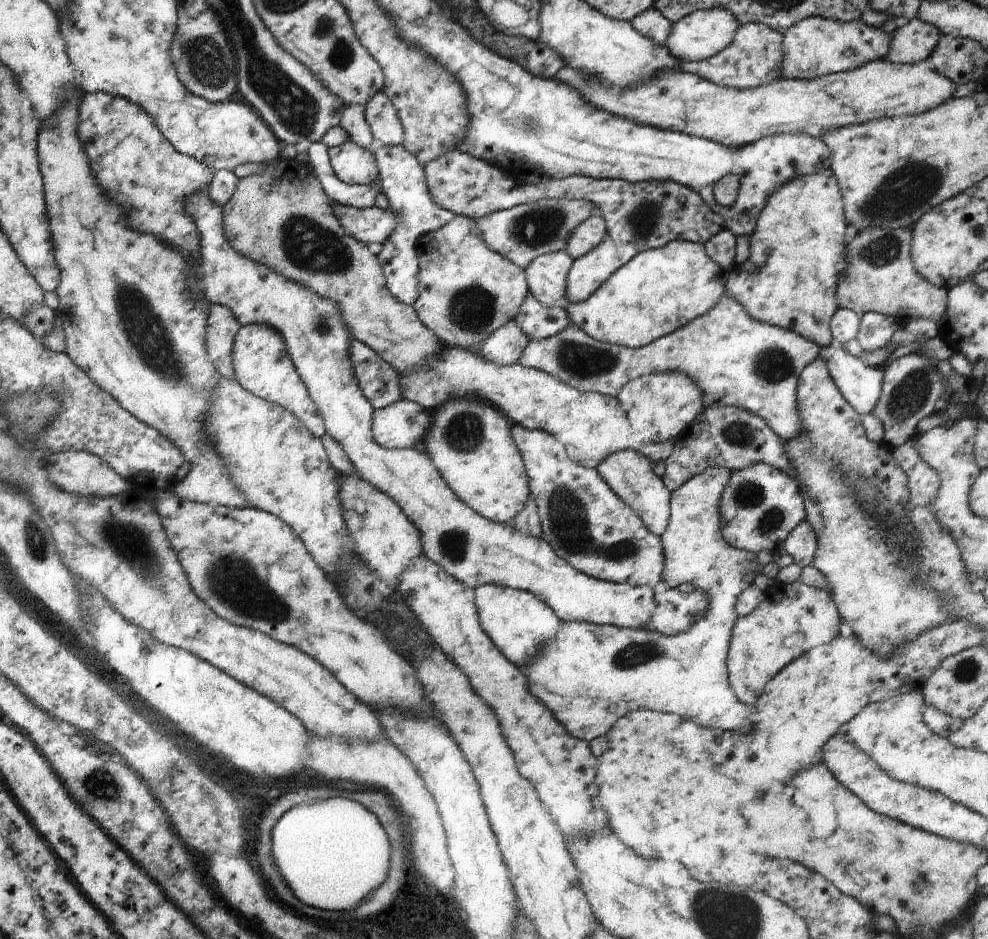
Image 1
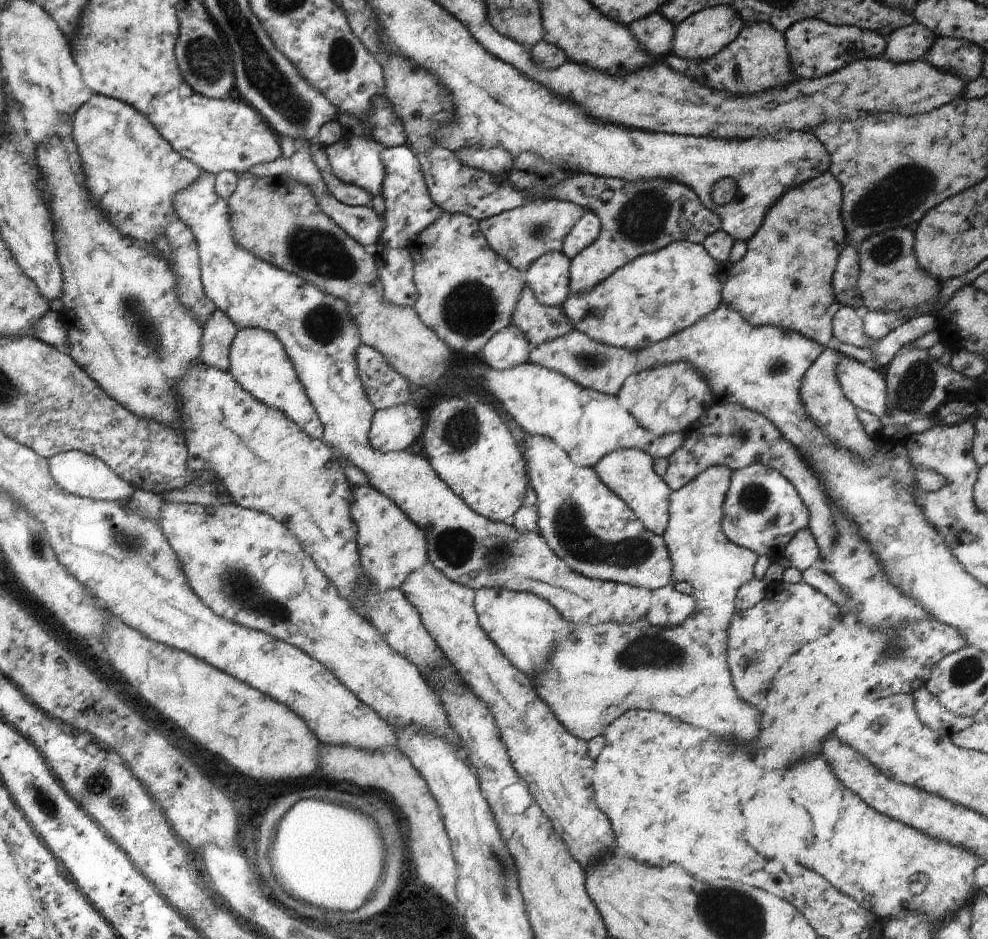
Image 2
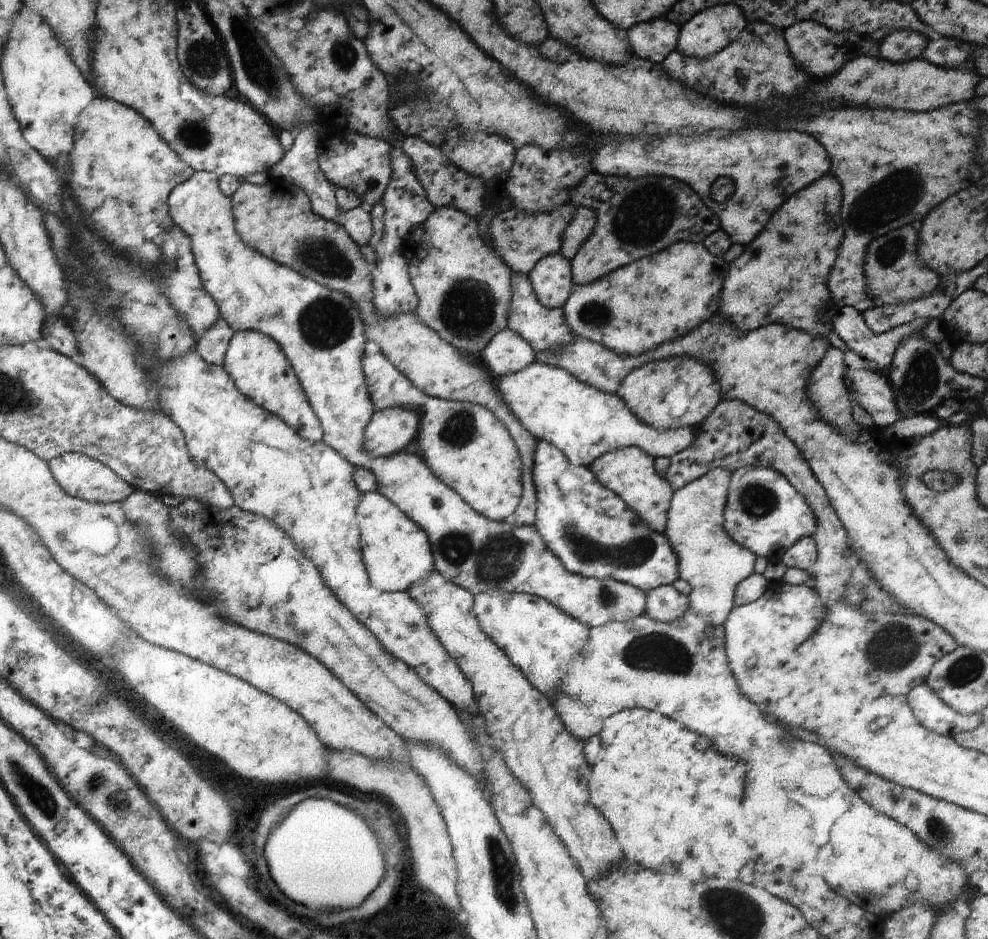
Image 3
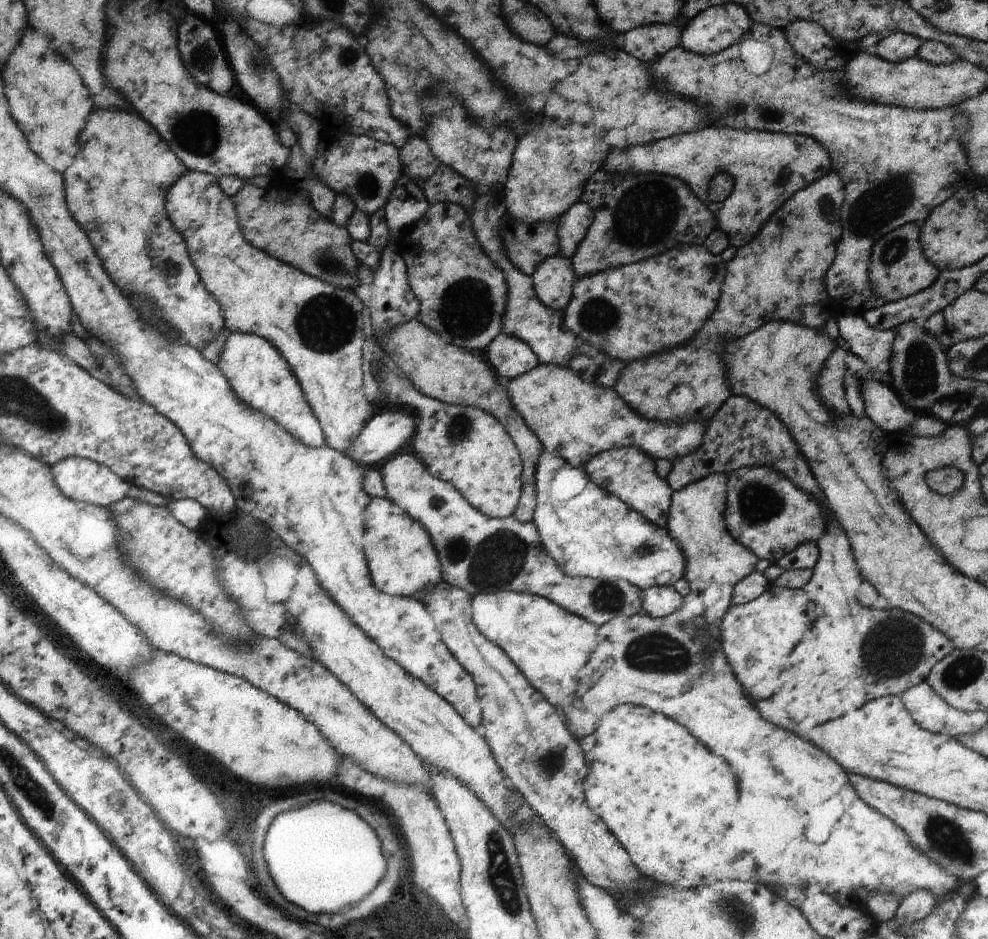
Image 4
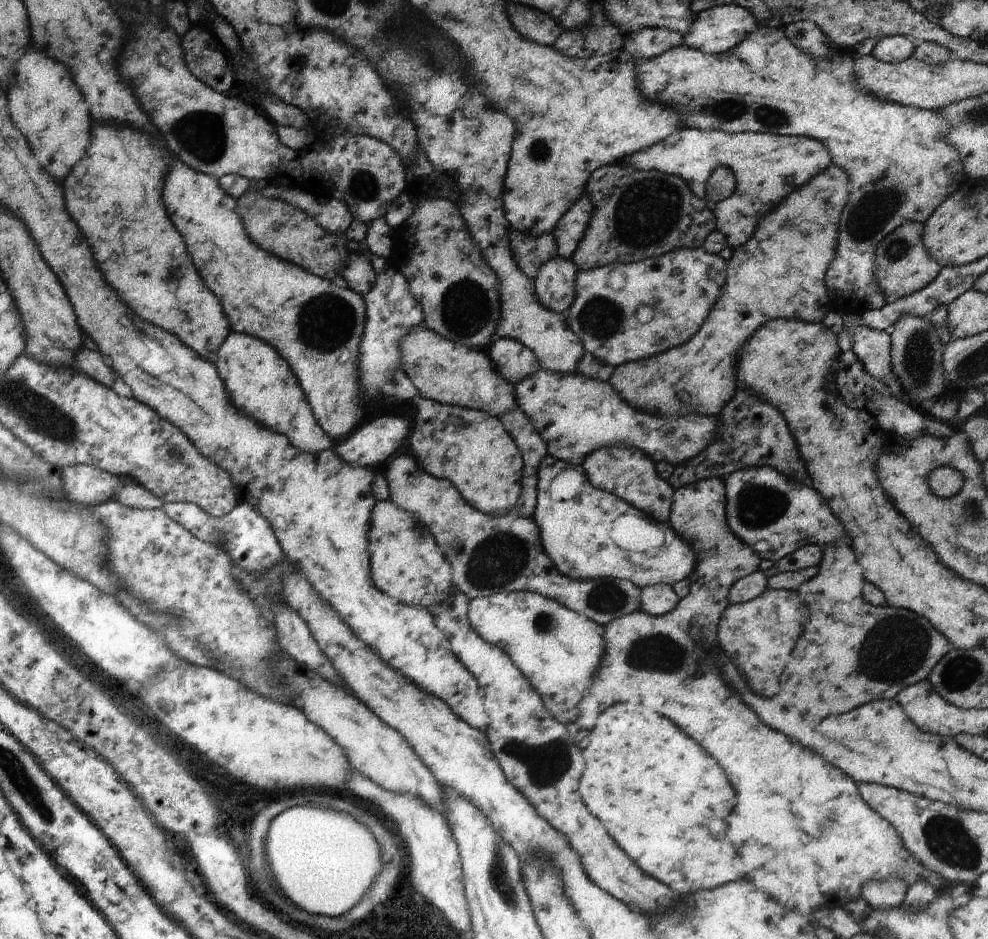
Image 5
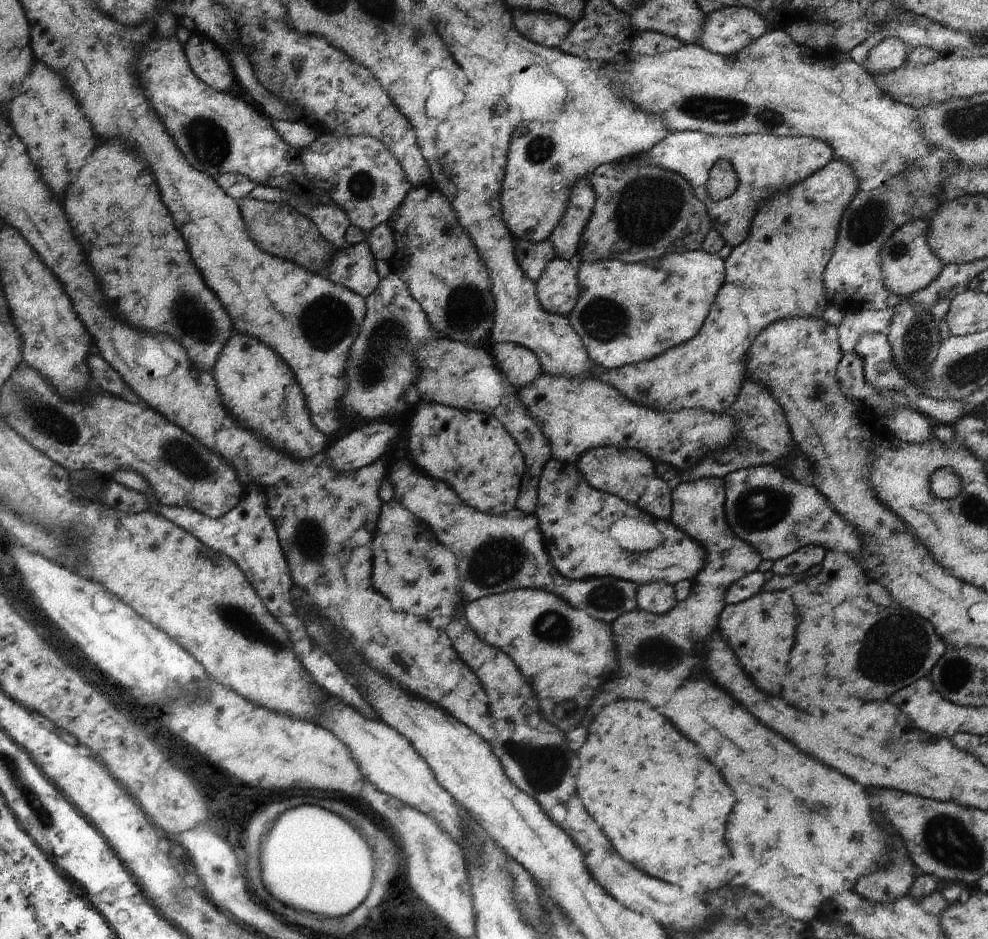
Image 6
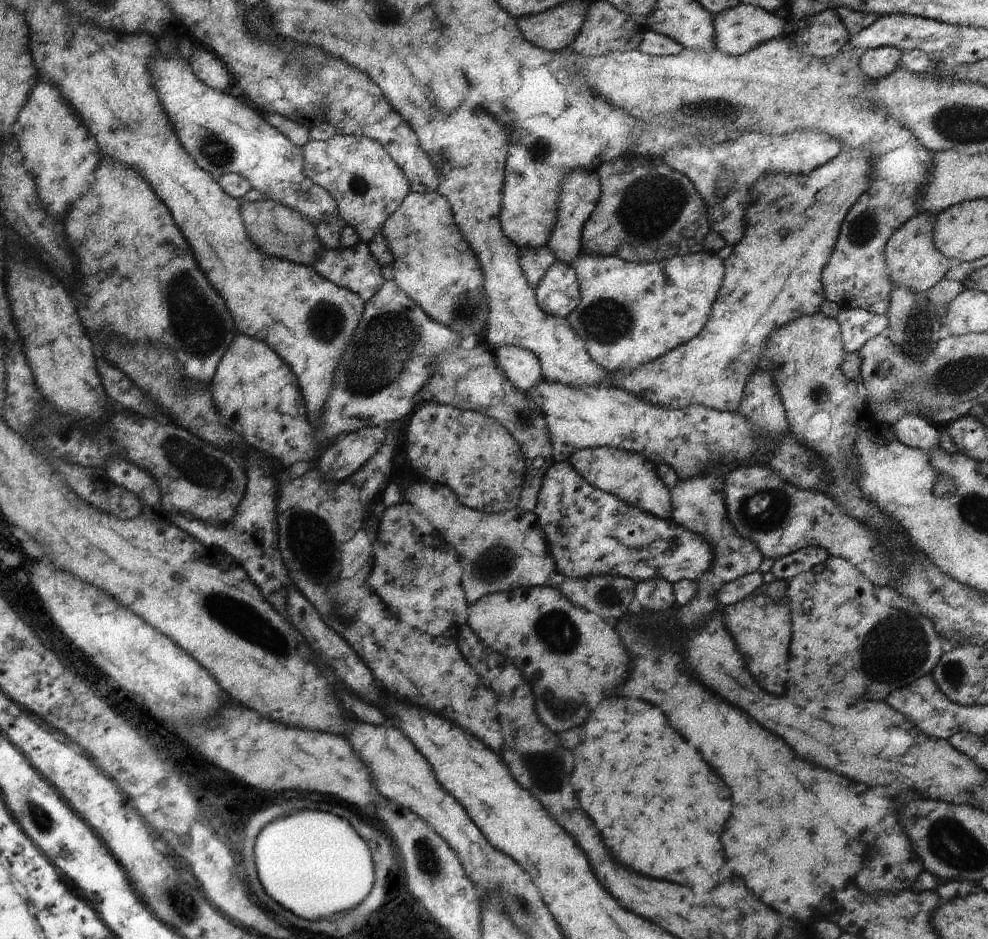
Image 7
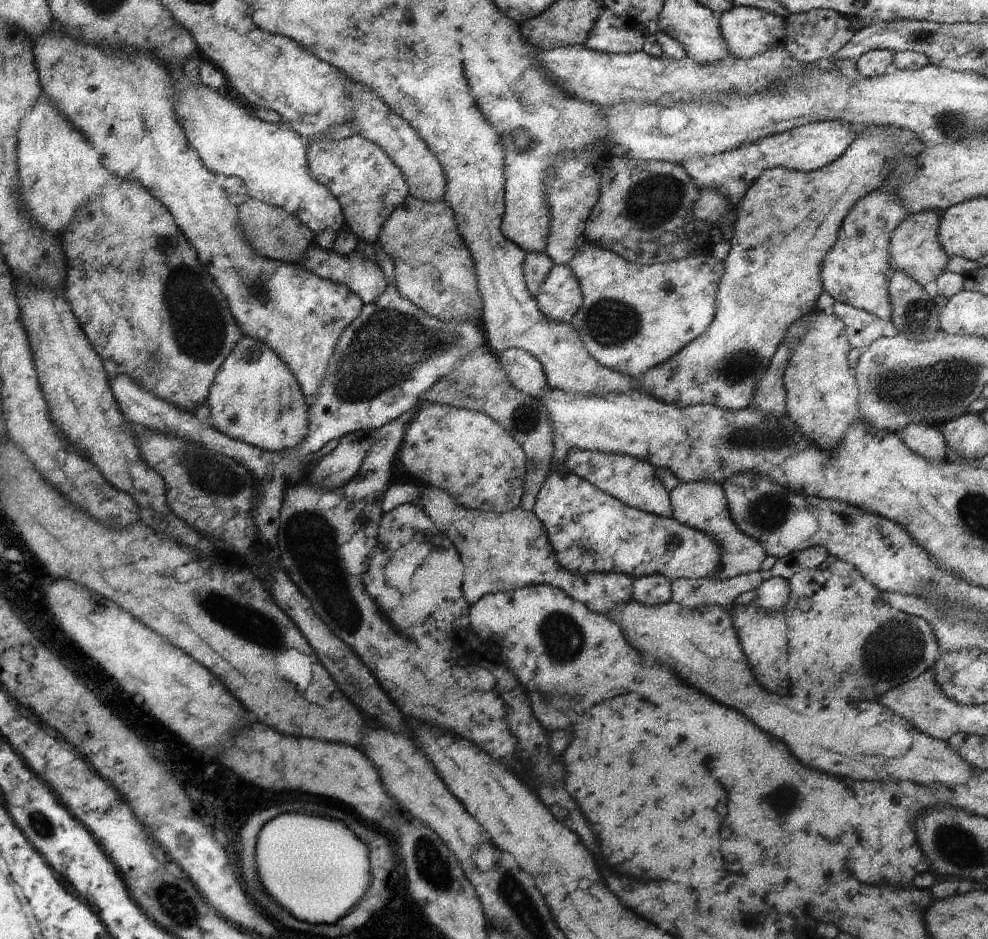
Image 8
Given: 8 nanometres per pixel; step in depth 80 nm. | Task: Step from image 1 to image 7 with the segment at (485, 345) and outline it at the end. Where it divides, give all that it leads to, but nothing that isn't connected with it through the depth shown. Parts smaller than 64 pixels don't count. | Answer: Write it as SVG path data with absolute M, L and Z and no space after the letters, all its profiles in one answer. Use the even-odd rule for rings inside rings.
M503 345L491 350L497 366L503 371L513 388L526 393L542 380L539 361L535 355L515 345Z

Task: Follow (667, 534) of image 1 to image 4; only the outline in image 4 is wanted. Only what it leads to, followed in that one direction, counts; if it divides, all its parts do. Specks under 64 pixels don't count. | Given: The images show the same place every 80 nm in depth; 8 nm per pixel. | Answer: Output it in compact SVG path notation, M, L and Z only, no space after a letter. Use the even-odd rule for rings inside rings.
M711 473L705 475L702 479L687 484L686 487L679 490L672 491L670 496L670 505L667 511L667 522L665 525L666 533L674 540L674 543L680 548L683 558L685 559L685 566L682 578L687 581L688 593L684 596L683 604L670 615L666 617L653 618L645 612L639 612L633 616L623 616L608 620L605 624L597 627L596 630L596 647L588 656L587 662L578 670L576 676L574 698L570 705L563 709L563 724L565 728L571 733L571 736L576 739L583 738L587 734L593 734L595 729L599 726L600 718L615 706L621 704L635 704L635 706L645 706L651 712L661 712L667 718L675 718L677 724L685 726L687 732L691 732L699 742L703 742L713 754L723 756L723 760L735 768L737 772L737 782L739 782L739 796L737 797L737 818L731 824L731 832L729 836L737 834L743 836L747 840L747 856L751 856L751 860L755 860L755 864L759 864L759 872L763 872L763 876L767 876L767 884L771 884L771 880L775 880L775 884L787 884L787 876L805 876L805 880L811 880L813 884L819 884L821 893L828 894L834 897L840 905L850 906L854 909L864 910L865 901L871 893L890 893L894 899L900 903L909 893L915 892L919 889L925 889L929 894L936 896L945 896L949 890L957 890L957 879L948 872L942 870L939 865L936 865L927 856L921 854L909 842L907 835L894 822L891 822L886 816L875 812L869 808L858 796L855 794L853 787L847 780L847 775L843 767L840 767L830 756L827 756L825 751L817 748L809 741L802 740L791 731L784 728L773 726L769 722L765 722L764 718L758 713L758 710L747 700L744 692L741 692L739 683L736 681L734 674L730 670L730 666L720 649L720 634L719 623L726 610L731 606L731 595L733 585L745 578L748 574L754 571L757 556L753 554L748 548L733 540L727 529L724 527L724 510L726 505L726 475L723 473Z

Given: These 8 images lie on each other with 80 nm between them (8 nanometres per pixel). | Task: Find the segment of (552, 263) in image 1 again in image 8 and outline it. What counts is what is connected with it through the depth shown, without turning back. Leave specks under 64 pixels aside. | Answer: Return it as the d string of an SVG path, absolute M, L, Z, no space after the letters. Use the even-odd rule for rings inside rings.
M553 265L534 296L539 312L548 321L569 323L582 304L579 283L571 269Z

